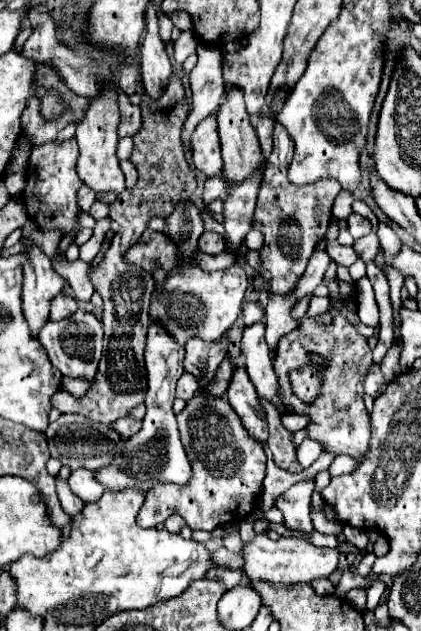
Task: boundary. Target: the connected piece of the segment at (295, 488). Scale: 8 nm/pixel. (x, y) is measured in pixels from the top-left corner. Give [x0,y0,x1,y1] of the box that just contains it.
[276,481,314,533]

